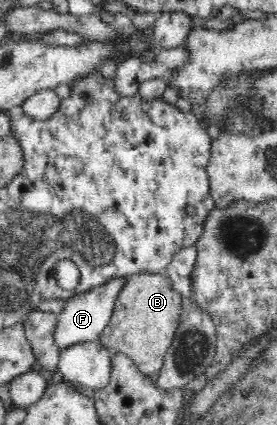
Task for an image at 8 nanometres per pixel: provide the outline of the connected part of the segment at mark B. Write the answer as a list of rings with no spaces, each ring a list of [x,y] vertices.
[[[141,273],[125,276],[119,292],[113,299],[111,318],[99,333],[98,339],[111,356],[117,353],[126,354],[144,375],[153,378],[162,369],[164,356],[182,321],[181,299],[182,296],[173,288],[166,274]]]

